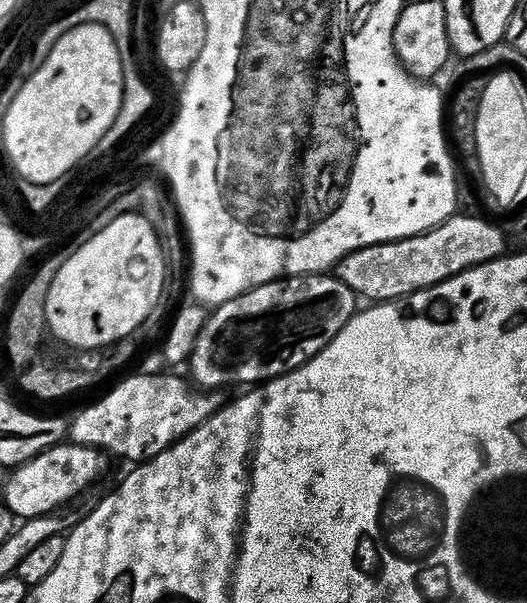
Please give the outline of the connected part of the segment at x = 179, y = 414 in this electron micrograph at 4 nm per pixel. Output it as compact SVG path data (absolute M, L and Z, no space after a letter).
M139 374L123 377L113 390L108 390L97 402L89 404L70 422L71 441L101 452L109 450L132 460L156 458L184 434L200 425L214 409L211 393L197 392L176 374Z

